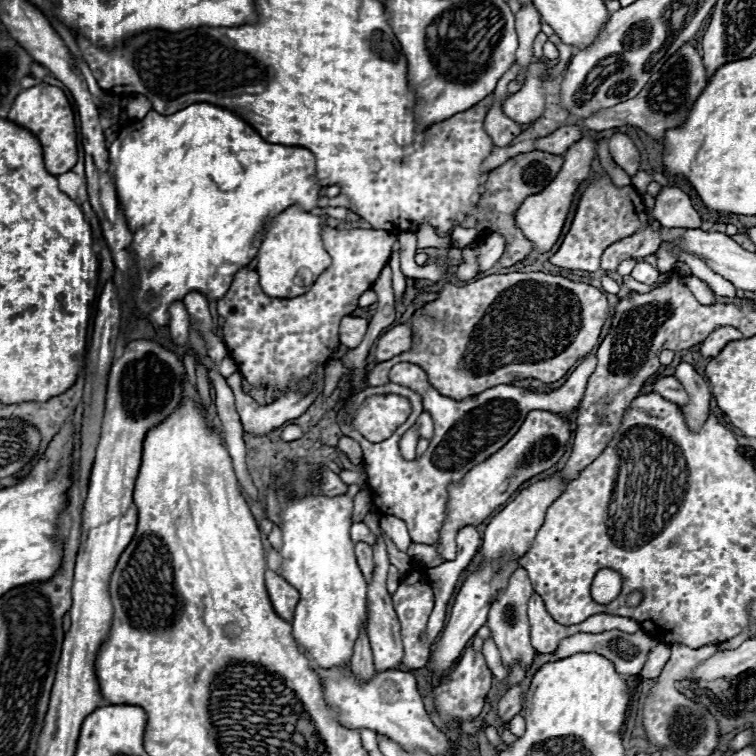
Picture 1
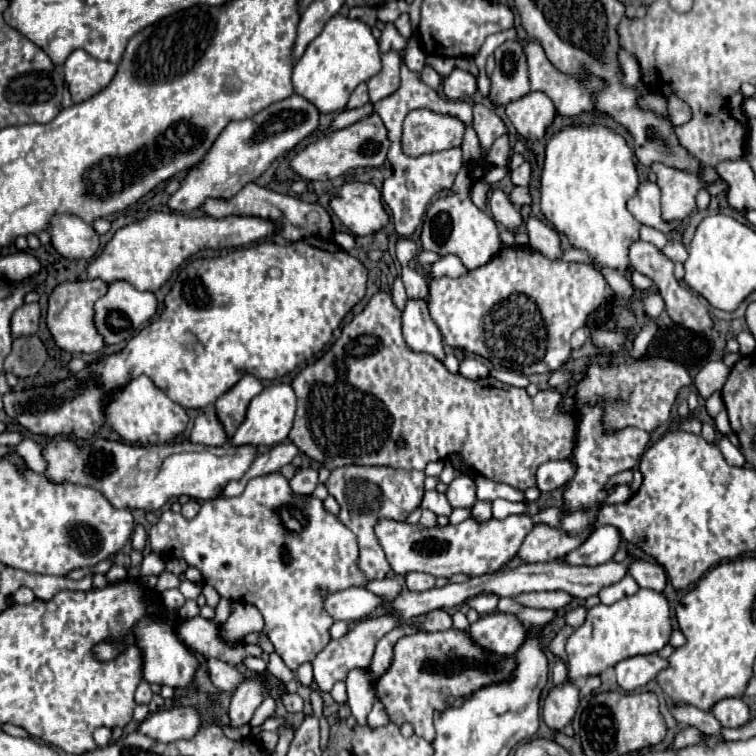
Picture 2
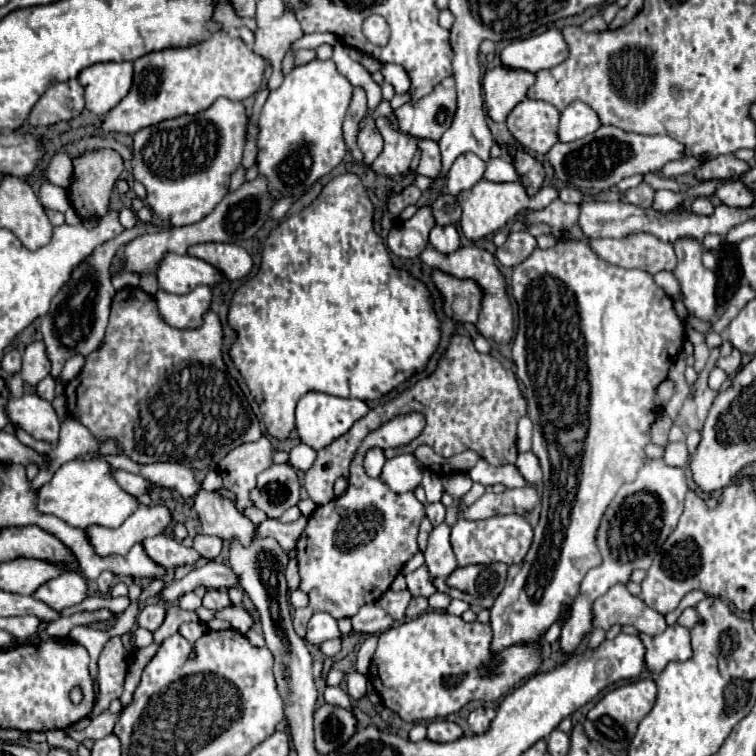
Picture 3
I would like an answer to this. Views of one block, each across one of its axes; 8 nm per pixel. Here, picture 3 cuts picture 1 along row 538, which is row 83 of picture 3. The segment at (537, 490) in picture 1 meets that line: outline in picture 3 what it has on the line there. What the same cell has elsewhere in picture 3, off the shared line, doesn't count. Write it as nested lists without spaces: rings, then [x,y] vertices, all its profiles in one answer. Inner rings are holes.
[[[502,66],[488,70],[482,80],[488,116],[494,122],[504,122],[510,110],[526,98],[526,90],[534,80],[536,76],[524,70],[504,70]]]

